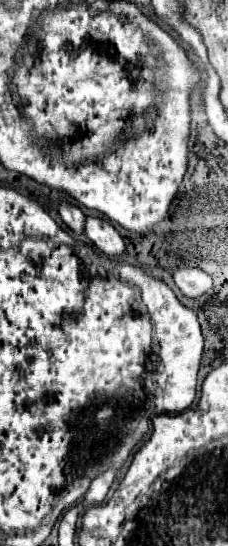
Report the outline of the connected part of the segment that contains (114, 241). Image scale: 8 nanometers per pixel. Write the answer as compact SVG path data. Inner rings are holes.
M88 215L86 223L84 223L84 233L102 253L106 253L110 257L118 257L124 251L124 239L114 229L114 225L102 217Z

